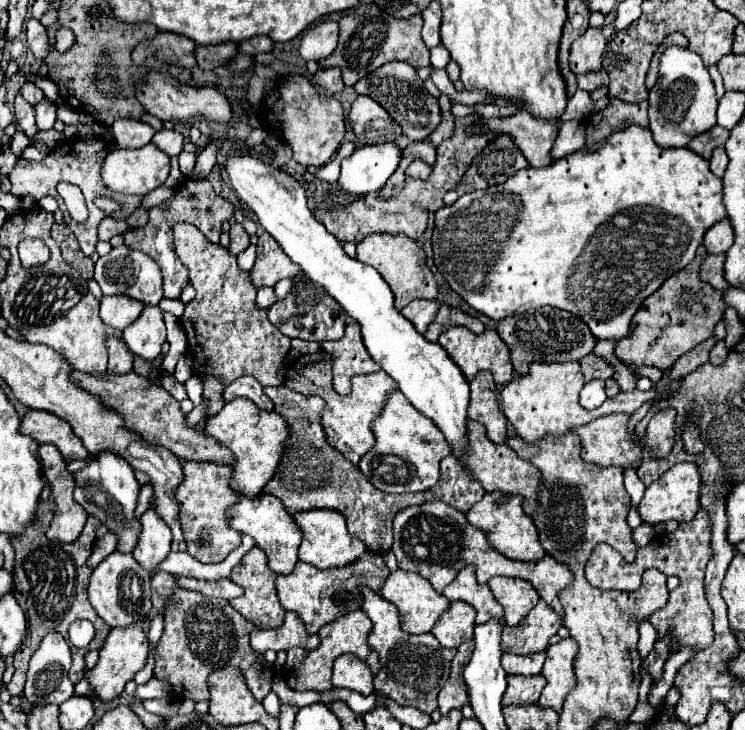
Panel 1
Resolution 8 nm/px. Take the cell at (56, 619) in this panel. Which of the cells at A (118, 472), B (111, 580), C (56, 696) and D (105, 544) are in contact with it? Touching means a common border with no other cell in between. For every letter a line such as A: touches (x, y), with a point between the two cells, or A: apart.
A: touches (98, 519)
B: touches (92, 605)
C: touches (36, 650)
D: touches (89, 555)

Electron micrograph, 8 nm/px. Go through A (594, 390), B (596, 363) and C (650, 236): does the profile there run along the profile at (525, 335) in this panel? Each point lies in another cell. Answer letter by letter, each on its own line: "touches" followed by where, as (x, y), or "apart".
A: apart
B: touches (585, 356)
C: touches (556, 308)

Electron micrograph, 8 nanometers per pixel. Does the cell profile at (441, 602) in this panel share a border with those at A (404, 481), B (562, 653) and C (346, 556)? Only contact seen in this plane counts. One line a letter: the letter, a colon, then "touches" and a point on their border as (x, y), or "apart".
A: apart
B: apart
C: apart

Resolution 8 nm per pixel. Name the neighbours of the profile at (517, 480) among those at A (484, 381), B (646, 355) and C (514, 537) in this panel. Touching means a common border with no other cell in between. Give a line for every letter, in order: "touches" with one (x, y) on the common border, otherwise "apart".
A: touches (486, 432)
B: apart
C: touches (513, 494)

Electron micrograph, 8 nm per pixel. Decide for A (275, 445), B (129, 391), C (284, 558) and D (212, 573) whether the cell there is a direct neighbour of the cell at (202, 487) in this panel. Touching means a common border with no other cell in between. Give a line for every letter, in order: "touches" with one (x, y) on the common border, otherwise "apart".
A: touches (229, 483)
B: touches (208, 461)
C: touches (228, 517)
D: touches (217, 562)

